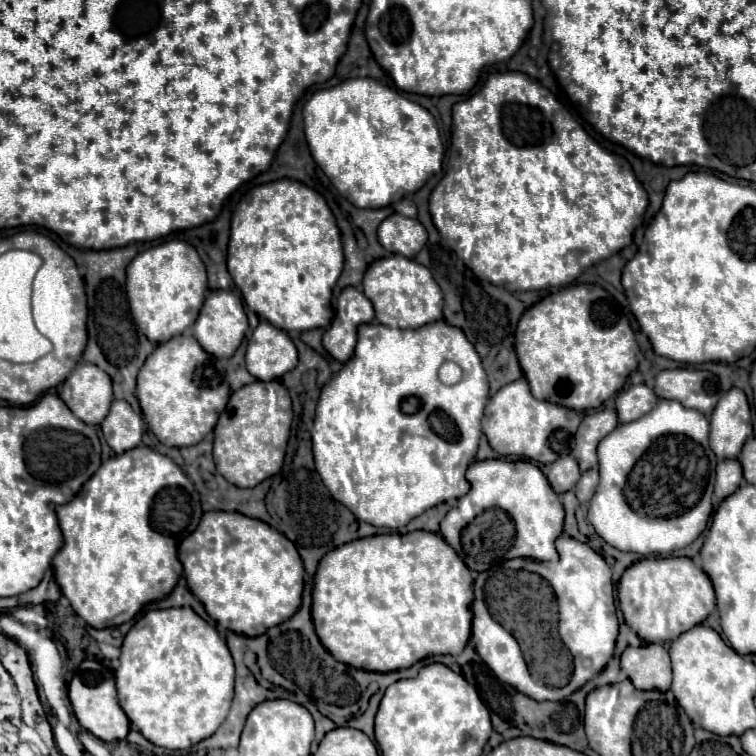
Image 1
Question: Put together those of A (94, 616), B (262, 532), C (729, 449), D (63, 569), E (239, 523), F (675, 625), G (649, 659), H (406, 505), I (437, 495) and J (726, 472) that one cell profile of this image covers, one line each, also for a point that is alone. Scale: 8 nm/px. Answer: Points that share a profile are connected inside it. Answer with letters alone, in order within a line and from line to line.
A D
B E
C
F
G
H I
J

